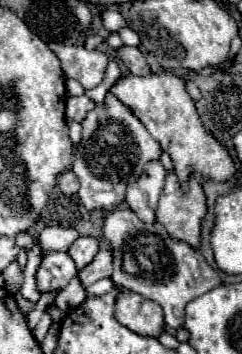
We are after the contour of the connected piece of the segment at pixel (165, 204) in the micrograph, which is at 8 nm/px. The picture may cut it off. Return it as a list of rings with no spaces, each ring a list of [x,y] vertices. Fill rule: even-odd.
[[[170,173],[166,177],[166,187],[158,201],[156,219],[170,233],[170,237],[198,249],[202,235],[202,219],[206,211],[208,205],[200,179],[192,179],[190,191],[182,193],[176,175]]]

